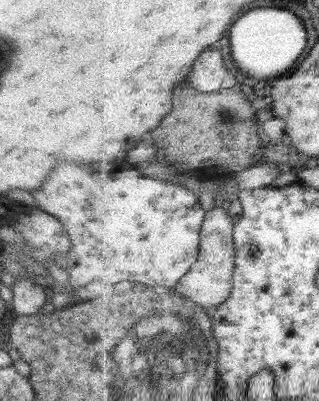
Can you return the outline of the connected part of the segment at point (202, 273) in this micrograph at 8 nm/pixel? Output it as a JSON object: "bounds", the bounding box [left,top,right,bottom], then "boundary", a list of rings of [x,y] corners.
{"bounds":[174,205,236,312],"boundary":[[[226,205],[206,212],[206,220],[200,234],[200,251],[198,261],[176,285],[174,291],[183,294],[191,301],[207,307],[214,312],[219,305],[229,300],[234,290],[234,272],[236,267],[236,248],[234,245],[233,218]]]}

